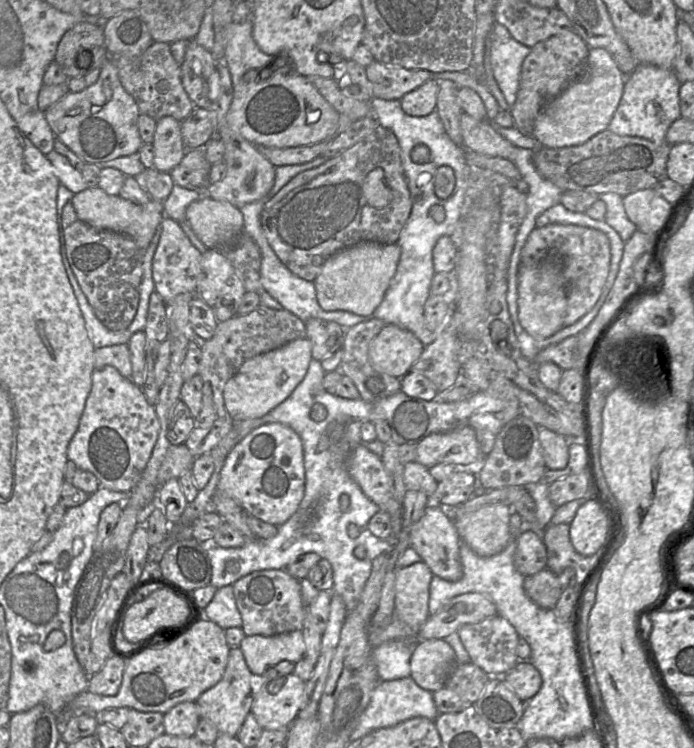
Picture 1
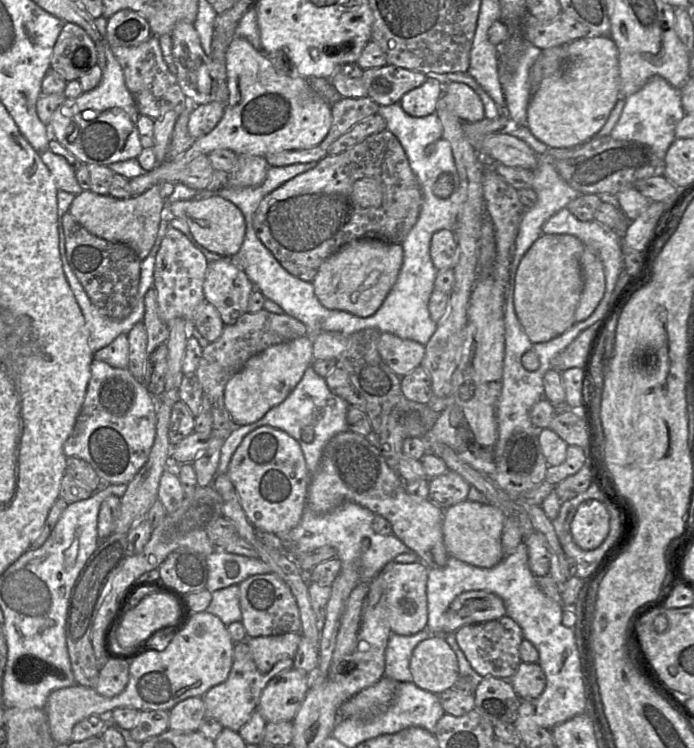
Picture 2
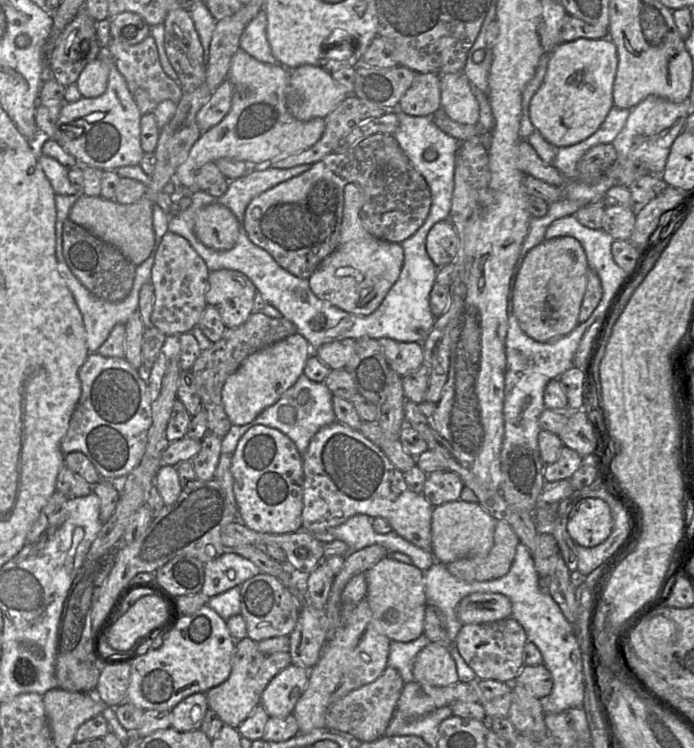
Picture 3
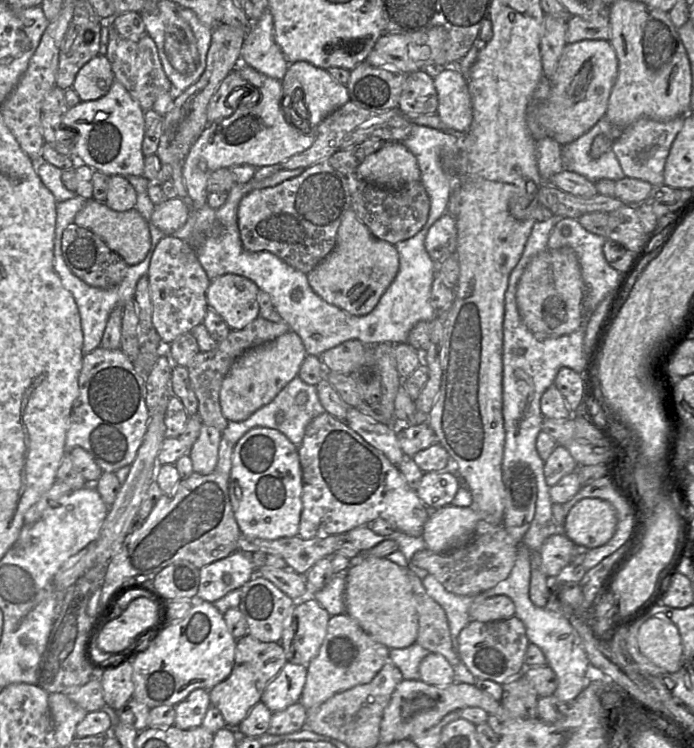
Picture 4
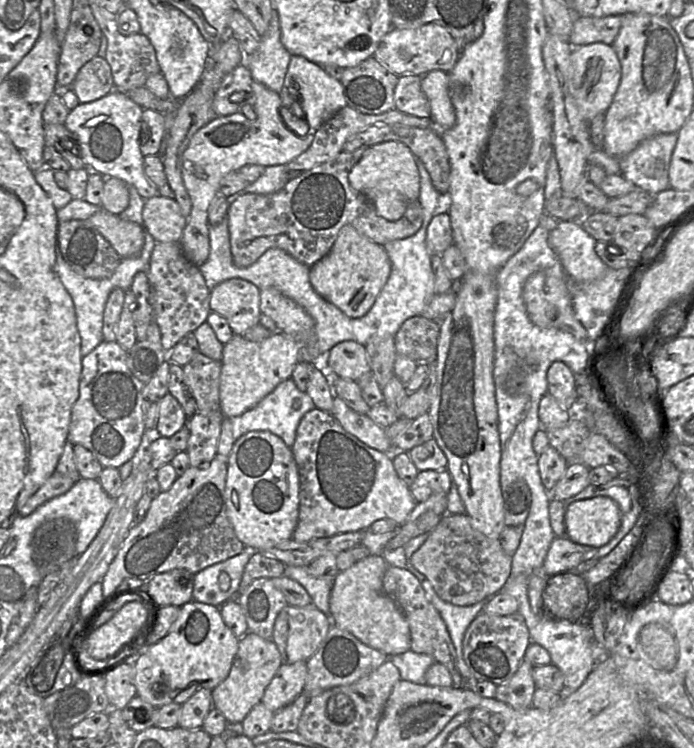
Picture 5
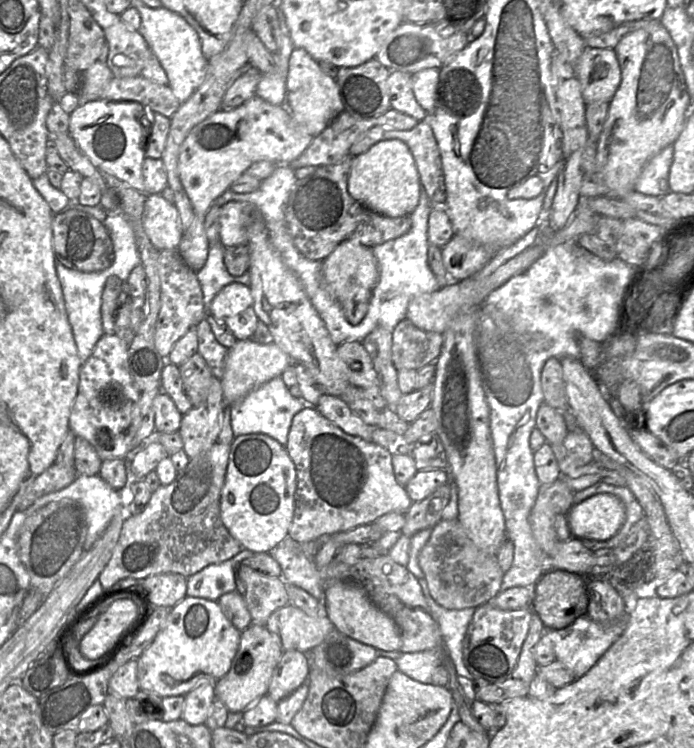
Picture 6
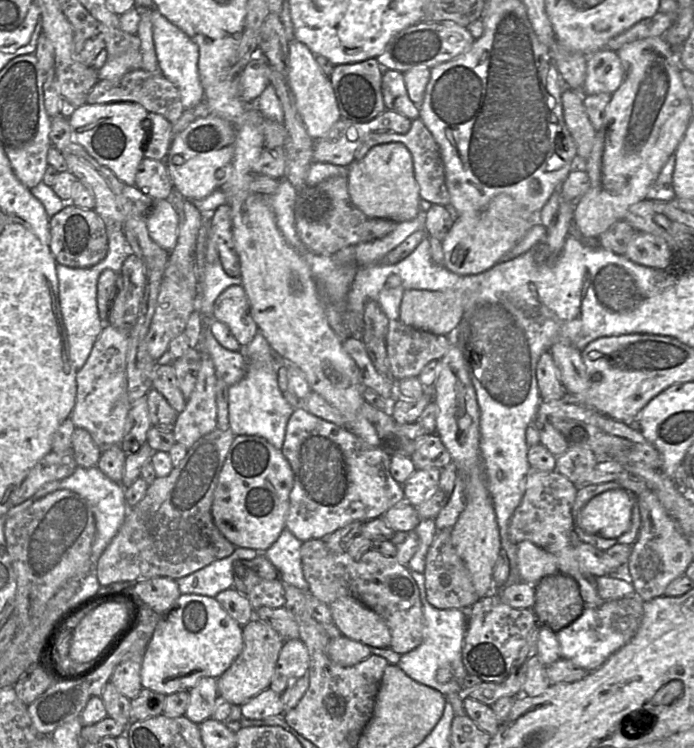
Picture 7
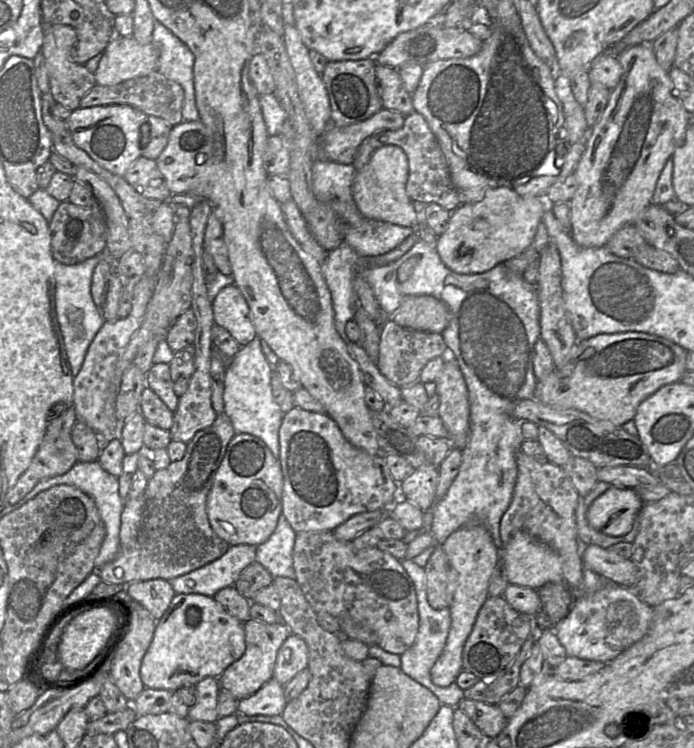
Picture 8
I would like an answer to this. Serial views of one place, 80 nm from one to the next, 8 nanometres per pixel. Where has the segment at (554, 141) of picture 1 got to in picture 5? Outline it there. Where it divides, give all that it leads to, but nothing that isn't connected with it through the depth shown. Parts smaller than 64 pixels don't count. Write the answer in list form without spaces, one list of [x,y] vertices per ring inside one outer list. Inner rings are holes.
[[[602,42],[574,47],[571,53],[573,67],[572,94],[586,121],[606,113],[621,80],[621,65],[612,45]]]

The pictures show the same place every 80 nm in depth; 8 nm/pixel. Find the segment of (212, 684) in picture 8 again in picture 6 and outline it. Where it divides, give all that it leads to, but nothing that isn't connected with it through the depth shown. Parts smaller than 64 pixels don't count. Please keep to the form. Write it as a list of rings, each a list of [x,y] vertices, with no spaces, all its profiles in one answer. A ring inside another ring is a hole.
[[[200,682],[185,695],[182,719],[191,725],[205,724],[215,699],[215,682]]]

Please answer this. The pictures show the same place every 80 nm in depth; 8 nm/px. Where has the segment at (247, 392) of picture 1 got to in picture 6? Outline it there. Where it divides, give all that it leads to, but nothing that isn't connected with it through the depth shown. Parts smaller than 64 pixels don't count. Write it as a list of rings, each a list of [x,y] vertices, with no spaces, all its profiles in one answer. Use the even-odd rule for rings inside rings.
[[[253,339],[237,340],[228,348],[225,366],[221,373],[221,387],[225,403],[231,405],[242,399],[250,391],[281,376],[282,372],[290,365],[290,357],[275,343],[261,344]]]

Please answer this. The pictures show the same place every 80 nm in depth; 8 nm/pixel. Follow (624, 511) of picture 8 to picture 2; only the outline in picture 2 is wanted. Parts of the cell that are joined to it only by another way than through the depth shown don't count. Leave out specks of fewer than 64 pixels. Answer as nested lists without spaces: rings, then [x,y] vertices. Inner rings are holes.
[[[586,500],[579,505],[570,524],[573,541],[582,550],[594,550],[610,531],[610,514],[604,503]]]

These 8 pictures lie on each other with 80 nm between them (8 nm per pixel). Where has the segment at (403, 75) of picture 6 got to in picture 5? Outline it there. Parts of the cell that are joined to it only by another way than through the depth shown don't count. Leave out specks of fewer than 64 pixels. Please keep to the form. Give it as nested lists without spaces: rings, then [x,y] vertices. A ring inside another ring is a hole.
[[[401,75],[394,90],[394,108],[417,116],[429,118],[431,107],[421,87],[422,76]]]

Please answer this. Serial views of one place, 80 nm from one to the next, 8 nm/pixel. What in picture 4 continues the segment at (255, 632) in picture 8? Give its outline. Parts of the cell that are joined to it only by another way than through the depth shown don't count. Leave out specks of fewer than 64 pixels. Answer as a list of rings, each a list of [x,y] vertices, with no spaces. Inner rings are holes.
[[[250,634],[237,639],[235,662],[230,675],[209,690],[211,706],[221,712],[226,727],[239,727],[250,710],[261,702],[262,694],[269,683],[287,663],[285,652],[280,643],[261,642]]]

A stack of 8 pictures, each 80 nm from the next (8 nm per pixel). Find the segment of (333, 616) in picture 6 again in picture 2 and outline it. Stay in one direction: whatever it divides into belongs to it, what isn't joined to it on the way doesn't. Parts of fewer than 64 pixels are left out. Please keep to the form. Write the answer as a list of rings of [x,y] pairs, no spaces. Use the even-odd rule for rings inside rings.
[[[421,561],[412,564],[389,562],[381,571],[384,579],[386,617],[392,633],[410,636],[427,629],[427,581],[429,568]]]

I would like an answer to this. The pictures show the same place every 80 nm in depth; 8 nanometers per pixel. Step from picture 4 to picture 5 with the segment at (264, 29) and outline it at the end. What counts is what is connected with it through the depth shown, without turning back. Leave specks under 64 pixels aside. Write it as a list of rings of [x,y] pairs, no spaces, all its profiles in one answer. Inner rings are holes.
[[[273,9],[268,30],[263,36],[261,36],[258,50],[252,56],[246,57],[245,62],[241,65],[246,65],[249,68],[254,81],[280,93],[284,84],[290,58],[291,54],[281,42],[279,15],[277,11]]]

